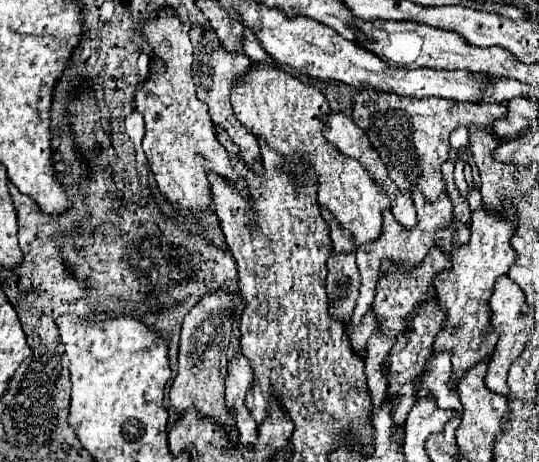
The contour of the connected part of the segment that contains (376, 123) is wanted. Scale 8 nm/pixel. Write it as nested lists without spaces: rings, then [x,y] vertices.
[[[358,92],[352,98],[352,118],[368,134],[372,146],[380,152],[380,158],[386,162],[394,184],[404,194],[412,194],[410,188],[416,188],[428,200],[438,200],[438,194],[444,190],[440,166],[448,160],[450,134],[456,128],[470,126],[470,124],[490,128],[498,118],[504,118],[506,112],[508,112],[506,106],[496,104],[496,102],[456,102],[456,100],[442,100],[442,98],[408,98],[408,96],[380,94],[380,92]]]

